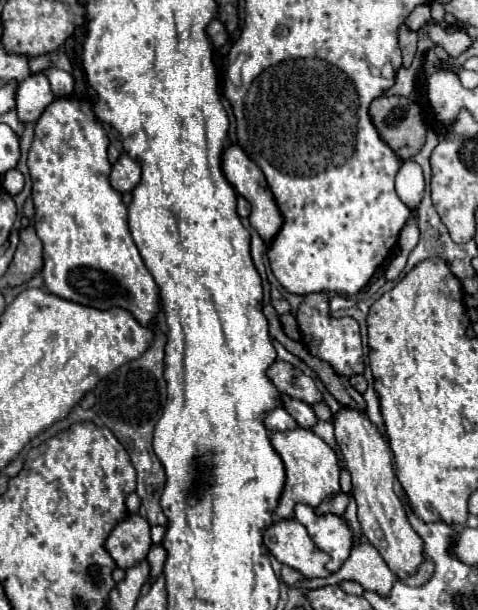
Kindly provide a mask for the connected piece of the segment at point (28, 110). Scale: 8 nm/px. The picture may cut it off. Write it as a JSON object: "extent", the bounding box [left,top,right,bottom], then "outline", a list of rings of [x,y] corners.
{"extent":[17,74,55,122],"outline":[[[31,74],[17,88],[17,114],[21,122],[37,120],[43,110],[55,100],[49,80],[43,74]]]}

